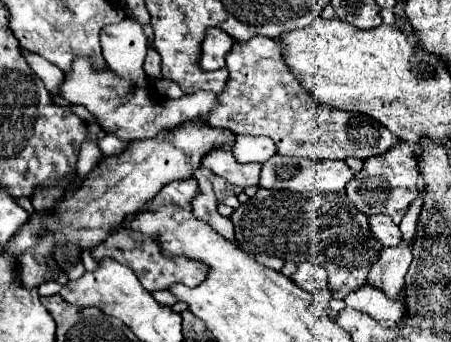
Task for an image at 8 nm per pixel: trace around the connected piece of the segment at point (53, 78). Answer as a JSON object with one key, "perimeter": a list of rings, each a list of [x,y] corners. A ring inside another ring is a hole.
{"perimeter":[[[21,50],[21,52],[23,52],[23,56],[27,58],[29,66],[31,66],[39,76],[41,76],[41,80],[43,80],[45,88],[47,88],[51,94],[59,96],[59,86],[63,84],[65,74],[63,74],[63,72],[59,72],[59,70],[57,70],[57,66],[53,66],[53,64],[49,64],[49,62],[45,62],[45,58],[41,58],[41,56],[37,56],[37,54],[29,54],[27,50]]]}

